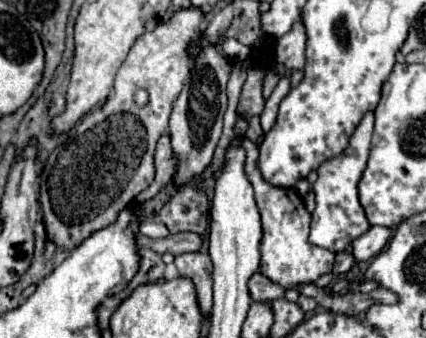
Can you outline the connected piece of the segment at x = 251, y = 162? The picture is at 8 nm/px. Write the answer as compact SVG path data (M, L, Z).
M248 138L242 140L242 148L246 150L246 176L254 188L254 200L258 204L258 212L262 218L262 242L260 242L260 272L270 278L274 284L282 288L292 288L298 284L314 282L322 274L328 274L334 264L334 252L312 246L308 242L308 226L310 214L302 202L302 198L290 188L270 186L258 172L258 146Z

